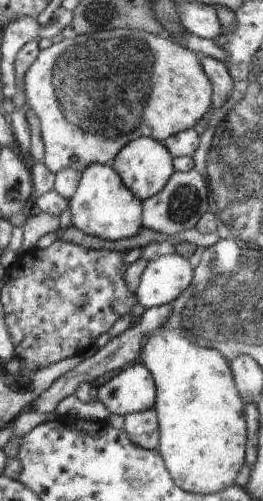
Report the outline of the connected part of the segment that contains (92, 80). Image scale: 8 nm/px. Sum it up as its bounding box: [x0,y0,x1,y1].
[23,28,212,174]

